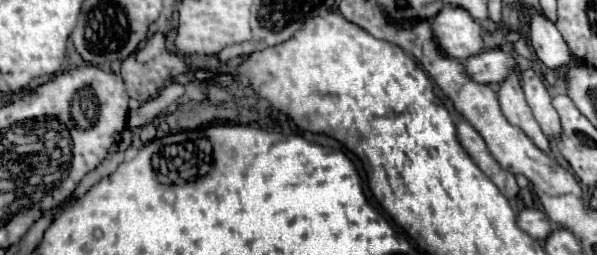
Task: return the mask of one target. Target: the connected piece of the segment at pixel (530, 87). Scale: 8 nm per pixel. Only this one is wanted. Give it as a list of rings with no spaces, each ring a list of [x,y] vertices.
[[[534,70],[522,72],[522,88],[526,94],[526,102],[532,108],[532,114],[536,118],[536,122],[540,124],[540,128],[544,130],[544,134],[558,138],[562,134],[558,112],[552,106],[550,92],[546,90],[544,82],[536,76]]]

